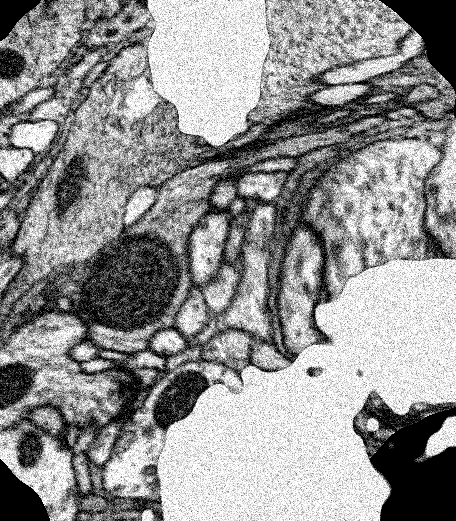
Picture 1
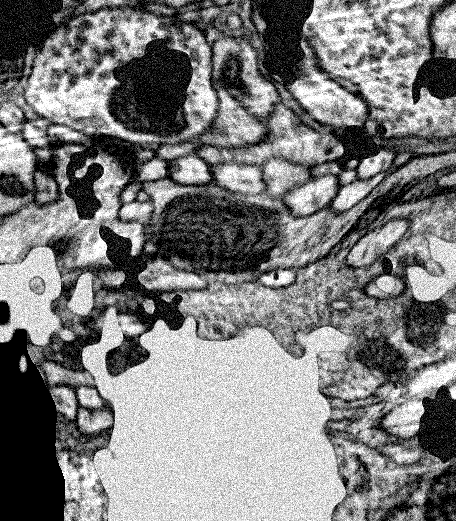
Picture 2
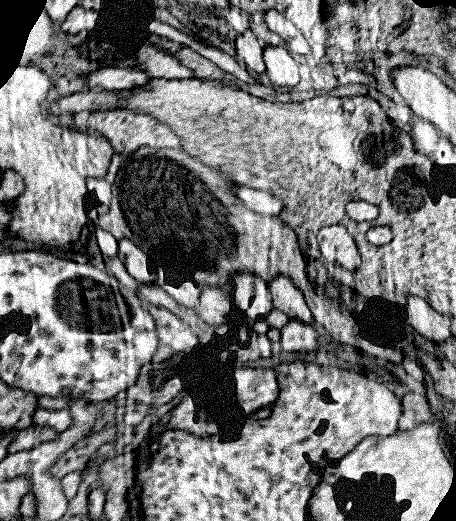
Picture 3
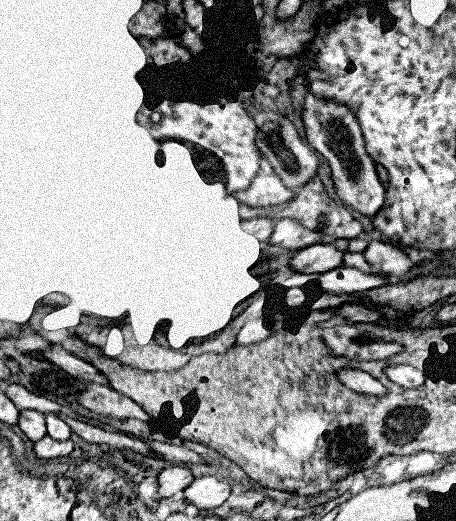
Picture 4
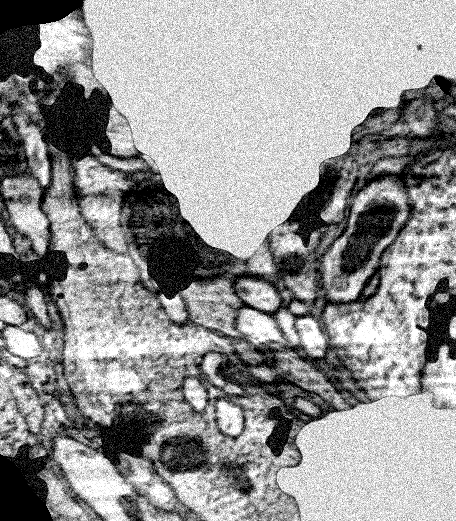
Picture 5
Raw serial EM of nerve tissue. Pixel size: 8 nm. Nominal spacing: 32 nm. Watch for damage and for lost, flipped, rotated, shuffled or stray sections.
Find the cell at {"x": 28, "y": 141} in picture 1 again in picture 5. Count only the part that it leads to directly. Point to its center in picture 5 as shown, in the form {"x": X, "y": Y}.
{"x": 26, "y": 345}

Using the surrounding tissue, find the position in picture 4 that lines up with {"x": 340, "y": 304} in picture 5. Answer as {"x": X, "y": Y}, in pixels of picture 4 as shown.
{"x": 379, "y": 211}

